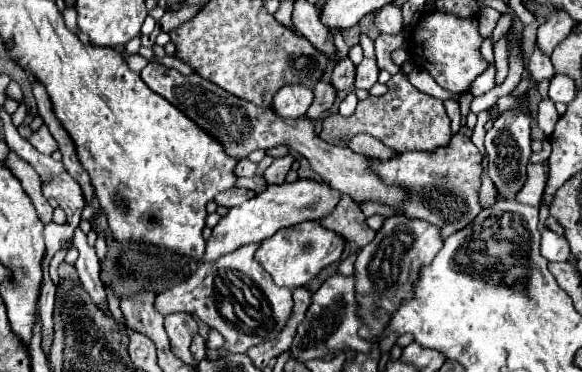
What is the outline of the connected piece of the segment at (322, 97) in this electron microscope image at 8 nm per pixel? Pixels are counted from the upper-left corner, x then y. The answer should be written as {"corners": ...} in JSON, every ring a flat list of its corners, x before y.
{"corners":[[321,79,321,81,315,85,315,101,313,101,311,107,307,109,307,117,309,117,309,119,321,119,323,113,329,111,331,105,335,103,335,97,337,97,335,87,333,87,327,79]]}

